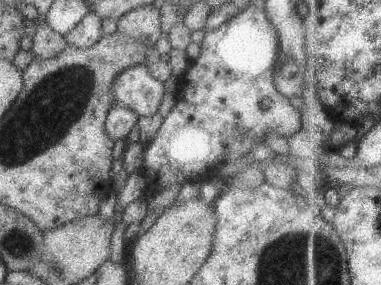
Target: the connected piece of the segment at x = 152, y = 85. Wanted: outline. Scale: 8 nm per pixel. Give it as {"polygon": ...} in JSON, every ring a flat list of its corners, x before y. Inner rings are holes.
{"polygon":[[147,63,125,68,113,80,114,102,133,110,138,116,156,114,164,93,163,82,150,74]]}

